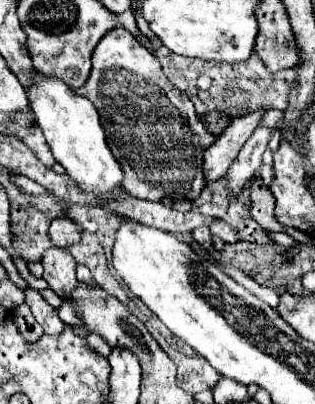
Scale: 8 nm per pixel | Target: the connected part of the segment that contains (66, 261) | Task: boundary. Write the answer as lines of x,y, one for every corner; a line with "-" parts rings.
50,248
42,256
44,266
44,280
48,286
60,296
68,298
72,290
76,290
76,262
66,248

